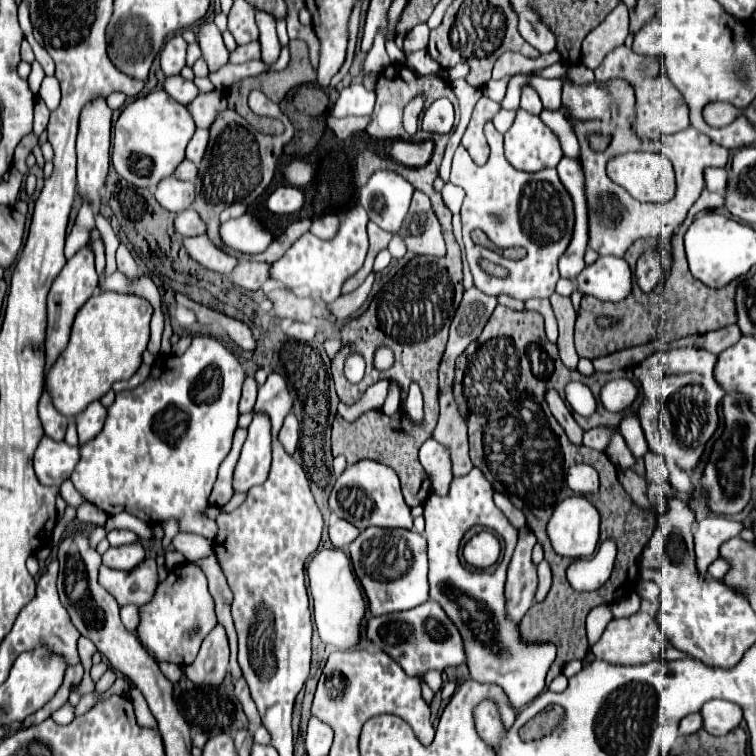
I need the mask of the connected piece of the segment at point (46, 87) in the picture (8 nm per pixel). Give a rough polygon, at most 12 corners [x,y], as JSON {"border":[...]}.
{"border":[[45,77],[39,95],[50,111],[61,99],[61,90],[55,77]]}

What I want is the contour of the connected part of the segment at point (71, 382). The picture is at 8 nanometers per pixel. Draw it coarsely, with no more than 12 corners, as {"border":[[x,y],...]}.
{"border":[[91,295],[47,375],[53,405],[79,415],[137,373],[153,305]]}

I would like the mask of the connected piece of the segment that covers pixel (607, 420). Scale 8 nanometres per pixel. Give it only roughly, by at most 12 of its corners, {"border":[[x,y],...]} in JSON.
{"border":[[597,403],[597,411],[591,417],[575,419],[583,429],[599,425],[617,427],[623,413],[611,413]]}

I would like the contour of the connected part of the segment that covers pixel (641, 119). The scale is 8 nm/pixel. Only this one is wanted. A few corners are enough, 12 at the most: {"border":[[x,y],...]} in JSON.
{"border":[[613,49],[595,79],[621,77],[637,97],[641,137],[689,127],[689,109],[665,67]]}

